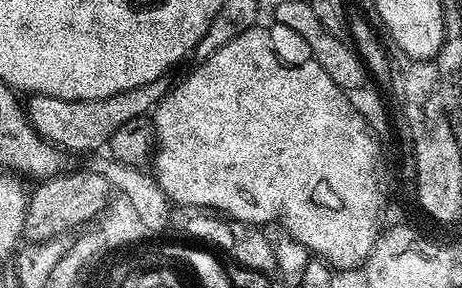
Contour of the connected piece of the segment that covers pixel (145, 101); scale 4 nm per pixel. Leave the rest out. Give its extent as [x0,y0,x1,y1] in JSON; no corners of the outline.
[25,76,169,153]

